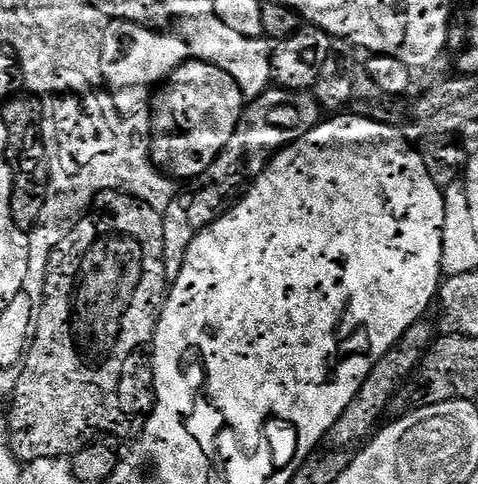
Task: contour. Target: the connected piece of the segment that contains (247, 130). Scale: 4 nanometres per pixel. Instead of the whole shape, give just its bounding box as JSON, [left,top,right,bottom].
[163,86,321,281]

